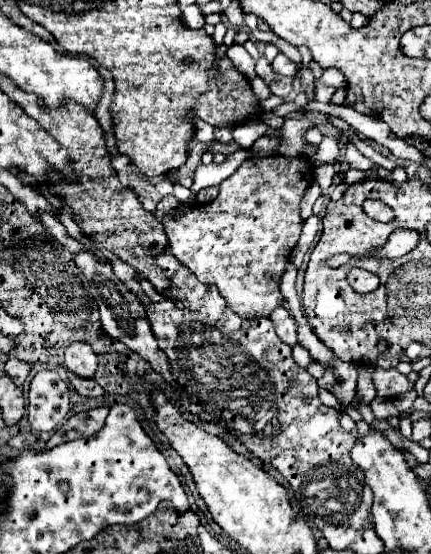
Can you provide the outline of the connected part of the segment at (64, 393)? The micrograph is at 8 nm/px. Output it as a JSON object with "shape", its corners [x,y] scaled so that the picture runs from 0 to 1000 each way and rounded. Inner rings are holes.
{"shape":[[[90,670],[67,695],[63,756],[81,778],[128,778],[160,745],[160,702],[132,670]]]}

